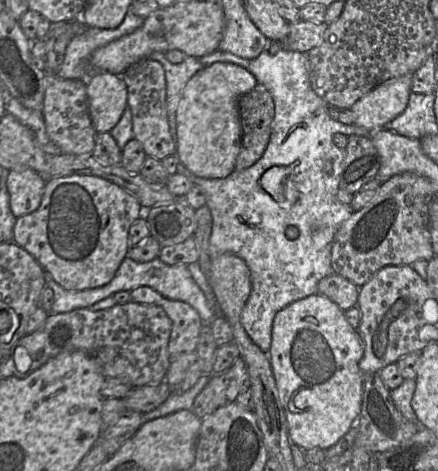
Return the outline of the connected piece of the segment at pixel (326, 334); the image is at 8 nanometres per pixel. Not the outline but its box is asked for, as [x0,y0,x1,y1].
[268,293,364,450]

